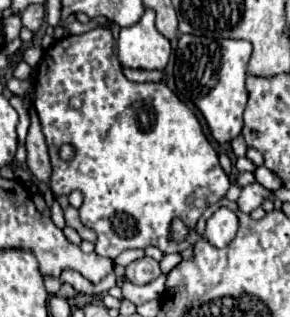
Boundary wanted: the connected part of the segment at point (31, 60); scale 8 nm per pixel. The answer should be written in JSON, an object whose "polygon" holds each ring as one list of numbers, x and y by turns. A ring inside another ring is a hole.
{"polygon":[[28,46,26,50,24,50,24,62,28,62,32,68,42,60,42,48,36,48,36,46]]}

